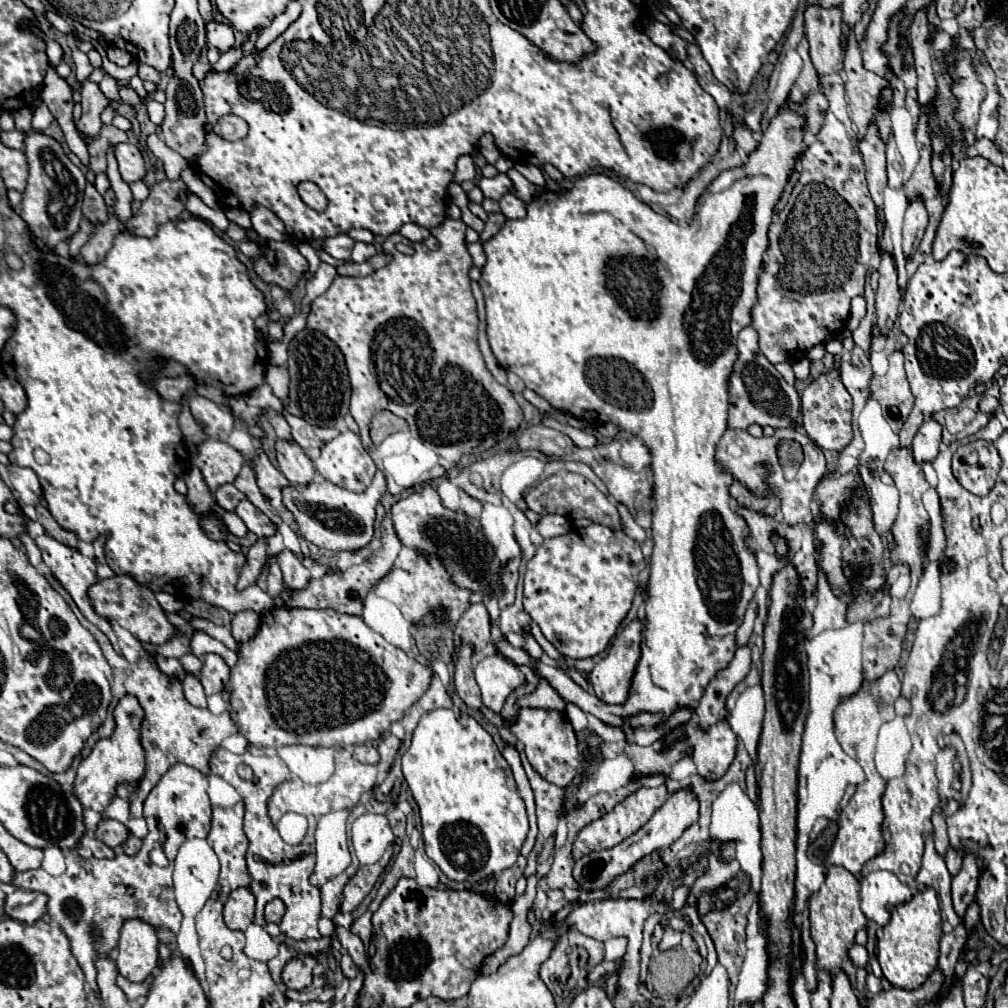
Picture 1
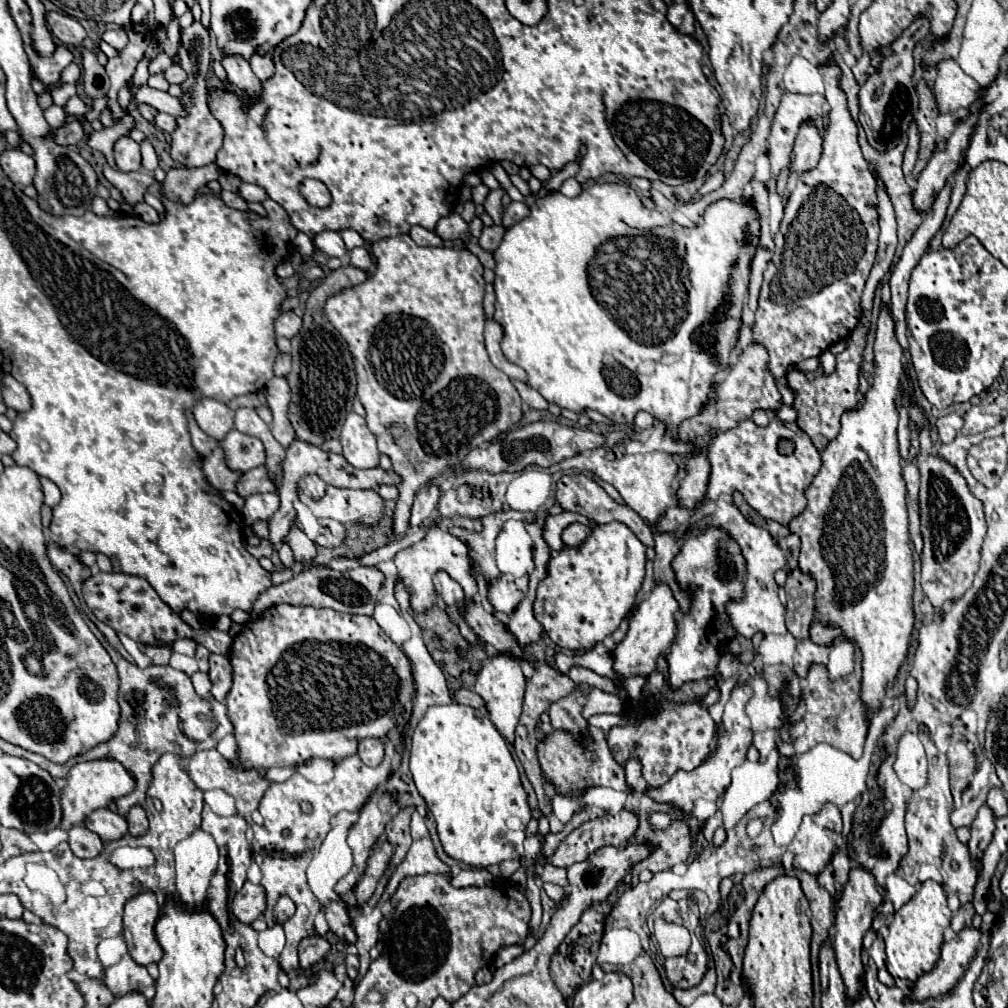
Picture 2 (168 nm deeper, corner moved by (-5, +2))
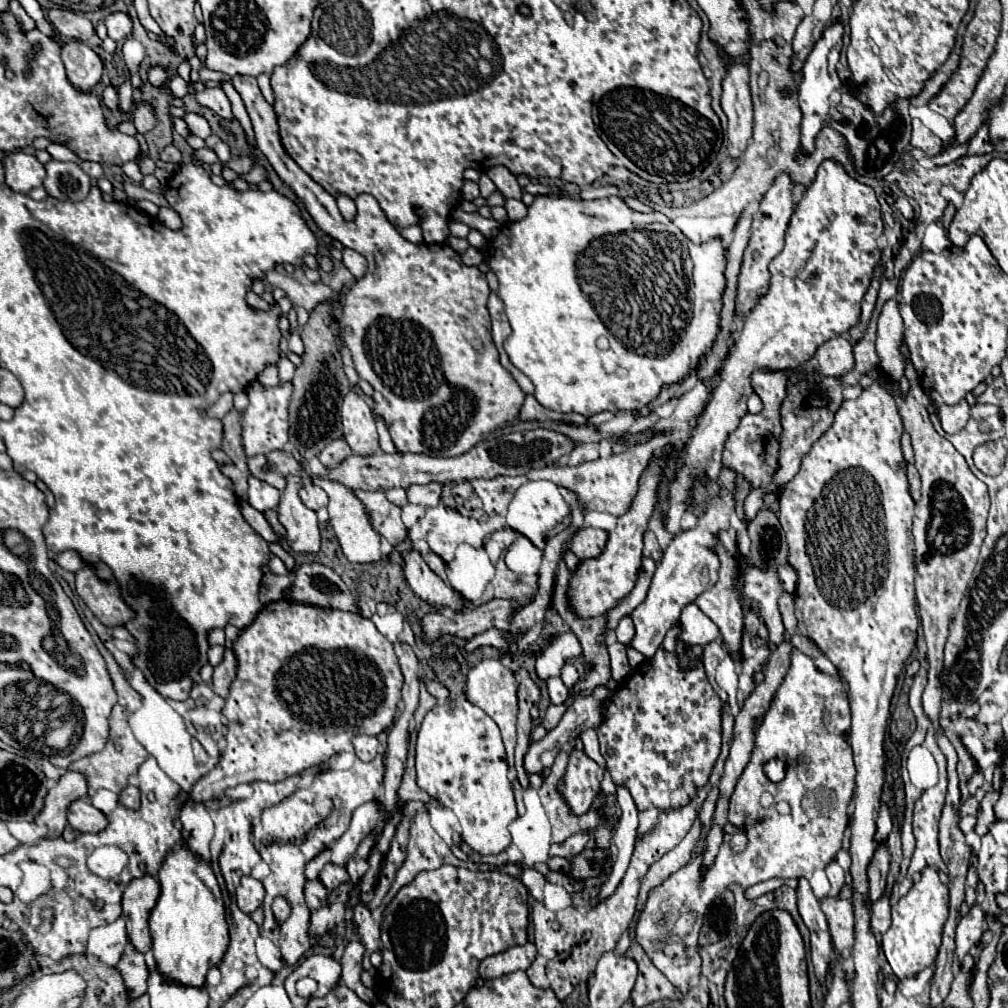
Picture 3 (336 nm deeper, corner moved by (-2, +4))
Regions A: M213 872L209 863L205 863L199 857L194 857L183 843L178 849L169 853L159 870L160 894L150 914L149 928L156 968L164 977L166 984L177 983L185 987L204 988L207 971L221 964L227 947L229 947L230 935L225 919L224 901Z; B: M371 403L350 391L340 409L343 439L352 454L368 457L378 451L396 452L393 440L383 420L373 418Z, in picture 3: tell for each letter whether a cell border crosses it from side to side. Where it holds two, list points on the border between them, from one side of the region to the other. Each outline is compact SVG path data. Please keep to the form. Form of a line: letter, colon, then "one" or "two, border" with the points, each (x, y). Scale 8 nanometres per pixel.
A: one
B: two, border (377, 421), (375, 428), (380, 450)

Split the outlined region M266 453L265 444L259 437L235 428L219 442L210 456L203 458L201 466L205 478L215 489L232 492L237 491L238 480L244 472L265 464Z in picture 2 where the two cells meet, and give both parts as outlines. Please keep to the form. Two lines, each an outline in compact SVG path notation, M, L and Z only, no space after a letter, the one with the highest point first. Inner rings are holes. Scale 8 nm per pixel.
M236 428L230 430L228 435L219 442L219 446L224 448L227 466L242 474L265 464L267 450L262 440L242 433Z
M216 446L210 456L203 458L201 466L205 478L208 478L215 489L219 489L220 492L237 491L238 480L242 478L242 473L227 466L222 446Z

